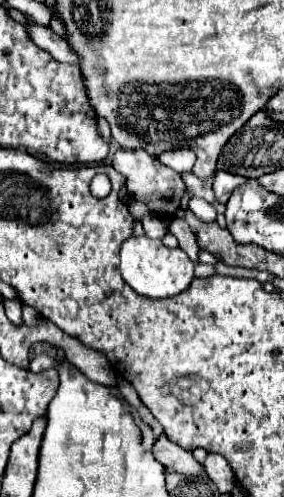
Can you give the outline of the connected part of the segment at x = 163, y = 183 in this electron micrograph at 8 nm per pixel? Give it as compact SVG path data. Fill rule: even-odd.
M120 151L118 155L114 155L112 167L118 169L118 171L126 171L126 173L130 171L132 173L132 175L126 175L126 177L128 179L134 177L134 183L130 181L130 183L126 183L126 187L134 189L134 191L130 191L130 195L134 197L134 201L146 203L148 209L154 215L158 215L158 217L164 217L164 219L176 217L176 213L180 209L180 201L182 201L184 191L186 191L186 185L184 185L182 177L174 169L166 167L164 163L160 163L158 157L150 157L146 151L134 151L134 157L130 159L130 167L128 167L128 157L124 157L124 155L126 155L124 151Z

